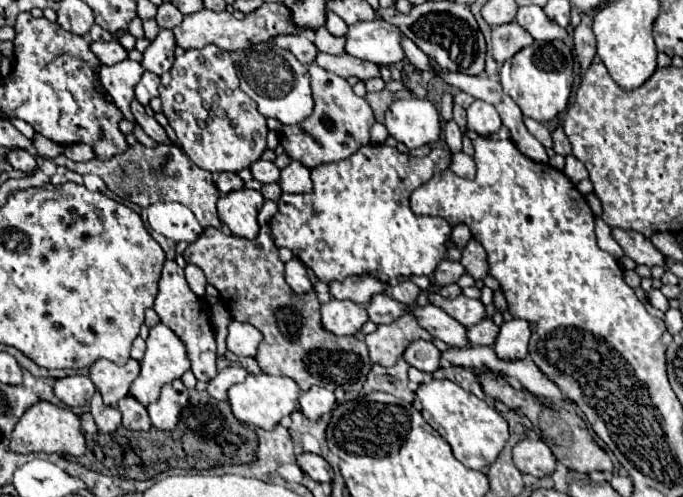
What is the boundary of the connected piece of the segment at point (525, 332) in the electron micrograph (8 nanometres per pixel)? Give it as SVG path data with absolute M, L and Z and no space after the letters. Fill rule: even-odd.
M523 320L503 322L499 334L495 338L493 350L501 360L523 360L527 358L527 342L531 336L531 328Z

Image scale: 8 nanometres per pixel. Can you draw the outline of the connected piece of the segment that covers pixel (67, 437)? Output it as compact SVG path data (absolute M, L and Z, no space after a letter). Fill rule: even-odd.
M39 402L31 406L17 422L11 432L9 450L17 454L31 454L31 452L47 452L47 454L69 454L69 456L83 456L85 454L85 438L79 428L79 416L71 410L63 410L49 402Z

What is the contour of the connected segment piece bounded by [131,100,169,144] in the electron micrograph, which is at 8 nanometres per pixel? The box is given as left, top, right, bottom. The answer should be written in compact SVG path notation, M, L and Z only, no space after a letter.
M131 100L131 112L135 116L135 122L145 130L145 134L149 134L153 140L157 140L161 144L167 144L169 142L165 130L157 124L157 120L153 116L147 116L145 108L137 100Z

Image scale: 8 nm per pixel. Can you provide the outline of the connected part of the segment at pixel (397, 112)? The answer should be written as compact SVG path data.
M421 98L395 100L385 112L385 126L389 134L409 150L433 144L441 134L439 112L429 100Z

